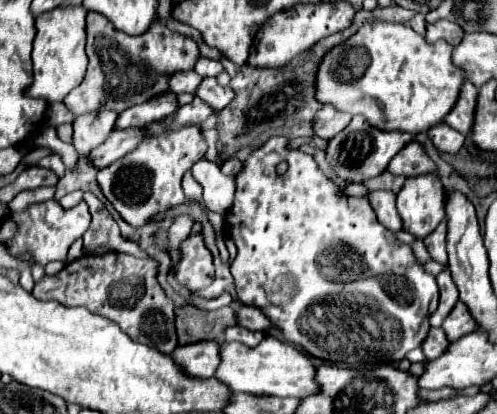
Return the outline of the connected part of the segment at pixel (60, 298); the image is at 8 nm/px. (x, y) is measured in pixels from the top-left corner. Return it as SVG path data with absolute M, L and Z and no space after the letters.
M118 251L82 255L68 263L58 275L44 275L34 285L32 295L40 301L54 299L66 307L86 307L90 313L118 323L132 341L170 355L178 345L174 329L174 301L164 293L156 275L158 261L154 259L136 259Z

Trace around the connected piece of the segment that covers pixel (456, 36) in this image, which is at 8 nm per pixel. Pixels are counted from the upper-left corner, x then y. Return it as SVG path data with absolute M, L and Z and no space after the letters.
M440 19L436 23L428 23L426 25L426 41L428 43L434 43L438 39L444 39L452 47L456 47L462 41L462 37L464 37L464 31L460 29L460 25L454 25L452 21Z

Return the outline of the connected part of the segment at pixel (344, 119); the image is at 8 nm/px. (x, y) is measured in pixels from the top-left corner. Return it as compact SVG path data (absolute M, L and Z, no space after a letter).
M328 105L320 107L312 119L312 131L316 137L330 141L332 137L338 135L338 131L342 131L348 123L350 123L350 115L348 113L336 113L336 109L330 109Z

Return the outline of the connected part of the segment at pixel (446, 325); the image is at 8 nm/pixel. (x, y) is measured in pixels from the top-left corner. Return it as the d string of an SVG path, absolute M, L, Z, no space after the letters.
M460 301L454 305L450 315L442 323L442 331L446 333L448 341L458 341L462 335L472 333L476 329L478 329L478 325L474 325L474 319L470 319L466 305L462 305Z

